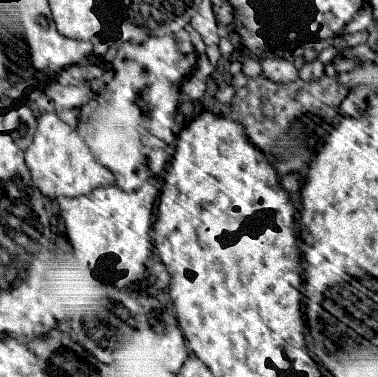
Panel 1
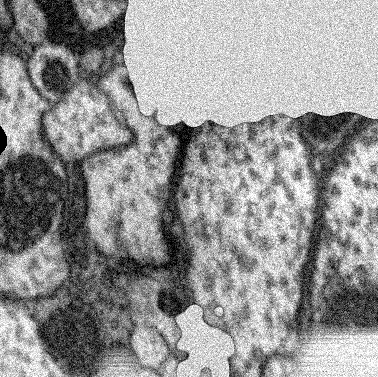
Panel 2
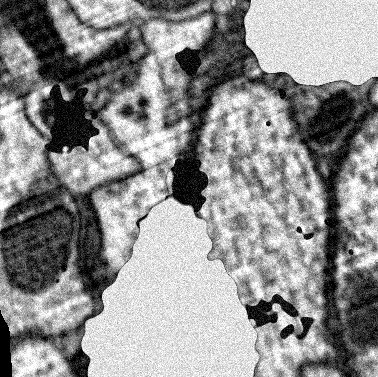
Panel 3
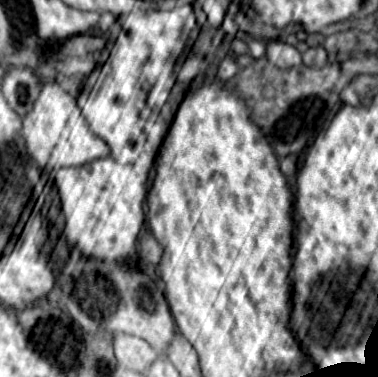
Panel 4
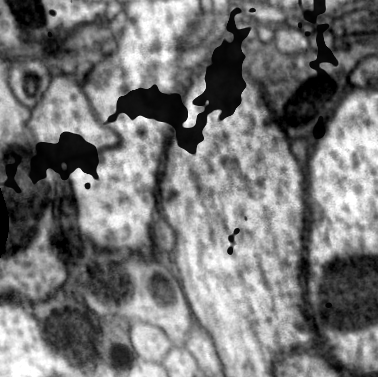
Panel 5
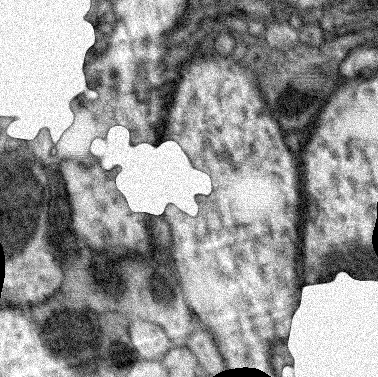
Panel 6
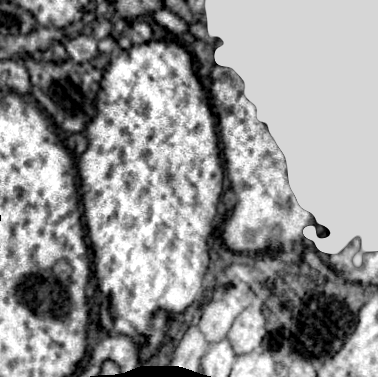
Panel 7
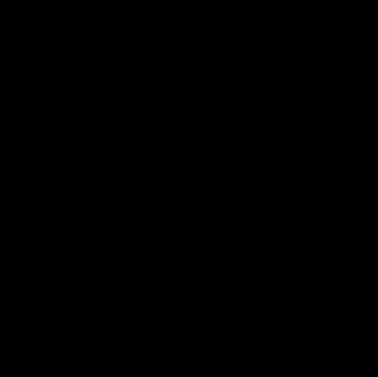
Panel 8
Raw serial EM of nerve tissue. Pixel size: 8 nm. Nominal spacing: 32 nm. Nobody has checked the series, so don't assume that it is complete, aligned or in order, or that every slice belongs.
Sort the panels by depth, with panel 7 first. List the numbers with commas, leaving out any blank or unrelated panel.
7, 2, 3, 6, 5, 4, 1

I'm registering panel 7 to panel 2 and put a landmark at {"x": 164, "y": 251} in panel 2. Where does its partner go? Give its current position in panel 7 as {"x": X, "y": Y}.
{"x": 233, "y": 234}

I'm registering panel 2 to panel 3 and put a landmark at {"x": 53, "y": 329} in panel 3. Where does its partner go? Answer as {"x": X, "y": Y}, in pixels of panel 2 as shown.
{"x": 28, "y": 291}

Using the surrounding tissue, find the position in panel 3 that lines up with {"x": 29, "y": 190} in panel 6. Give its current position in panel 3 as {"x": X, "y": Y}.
{"x": 59, "y": 218}

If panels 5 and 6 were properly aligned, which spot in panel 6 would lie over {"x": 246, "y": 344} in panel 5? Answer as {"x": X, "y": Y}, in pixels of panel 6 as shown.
{"x": 246, "y": 338}

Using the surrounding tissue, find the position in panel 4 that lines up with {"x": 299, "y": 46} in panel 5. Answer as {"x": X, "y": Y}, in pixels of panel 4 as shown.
{"x": 291, "y": 63}

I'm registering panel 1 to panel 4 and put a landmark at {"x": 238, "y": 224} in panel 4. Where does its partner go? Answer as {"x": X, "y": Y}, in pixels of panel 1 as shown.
{"x": 245, "y": 244}

